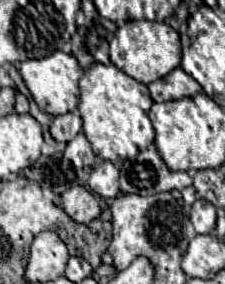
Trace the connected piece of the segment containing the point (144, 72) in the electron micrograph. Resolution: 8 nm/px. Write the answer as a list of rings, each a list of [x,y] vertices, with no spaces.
[[[127,21],[121,25],[111,41],[109,49],[111,63],[117,65],[121,71],[125,71],[129,77],[141,81],[141,83],[151,83],[161,77],[165,77],[169,71],[179,67],[181,63],[181,43],[179,43],[179,33],[167,25],[167,23],[157,23],[157,21]]]

